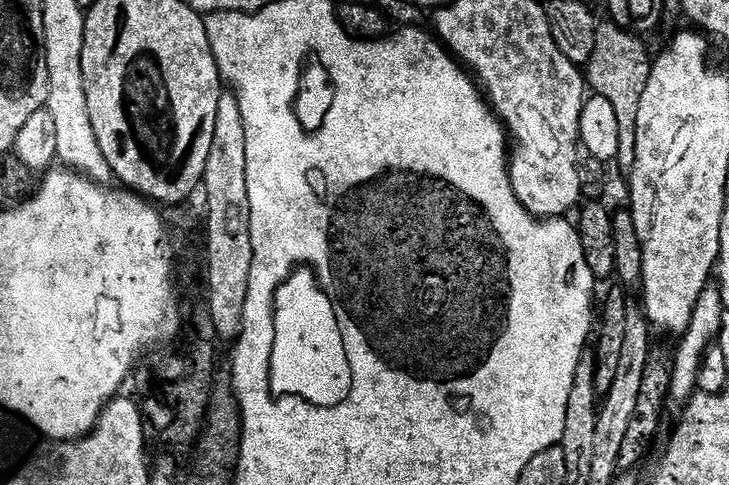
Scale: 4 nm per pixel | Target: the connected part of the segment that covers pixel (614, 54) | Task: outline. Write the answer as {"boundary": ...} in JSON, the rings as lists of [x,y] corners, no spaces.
{"boundary":[[[611,22],[601,23],[596,30],[594,54],[590,54],[590,62],[586,65],[586,84],[595,95],[606,98],[610,106],[614,106],[614,114],[618,118],[618,154],[615,163],[621,164],[624,170],[630,170],[636,161],[636,131],[638,130],[638,102],[642,102],[642,94],[646,91],[646,82],[650,78],[653,57],[648,56],[648,48],[641,37],[634,32],[627,32]]]}

